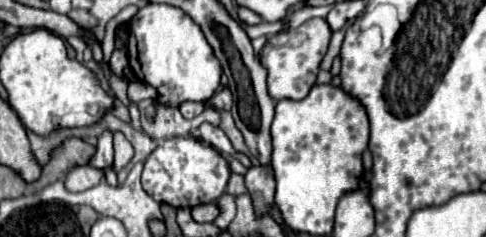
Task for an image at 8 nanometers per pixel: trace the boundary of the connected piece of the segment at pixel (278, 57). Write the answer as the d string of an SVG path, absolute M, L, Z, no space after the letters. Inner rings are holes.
M309 19L299 29L279 31L277 35L267 39L265 47L259 53L259 61L267 69L267 91L273 99L277 99L277 101L281 101L281 99L299 101L299 99L305 99L309 95L311 87L315 85L319 63L327 51L329 37L331 37L331 29L329 29L329 23L325 19ZM297 33L307 35L307 39L301 41L299 45L291 45L289 39L295 37Z

